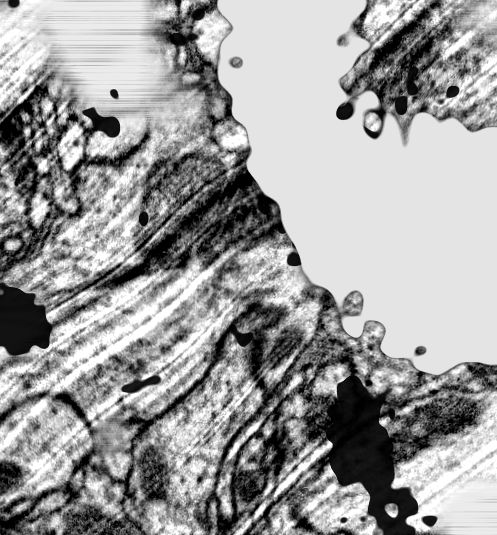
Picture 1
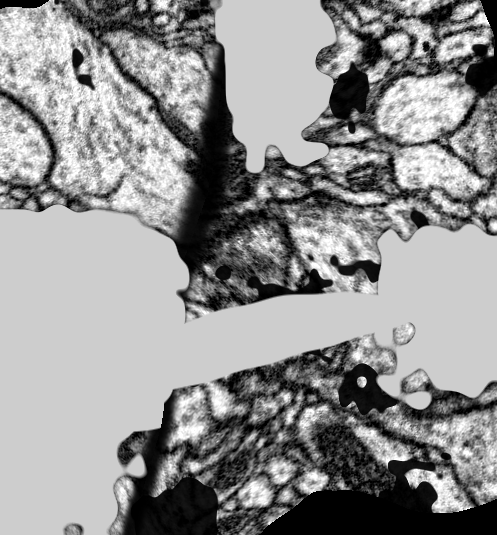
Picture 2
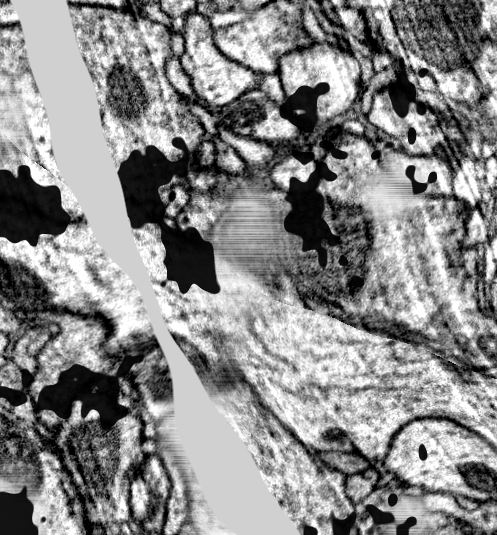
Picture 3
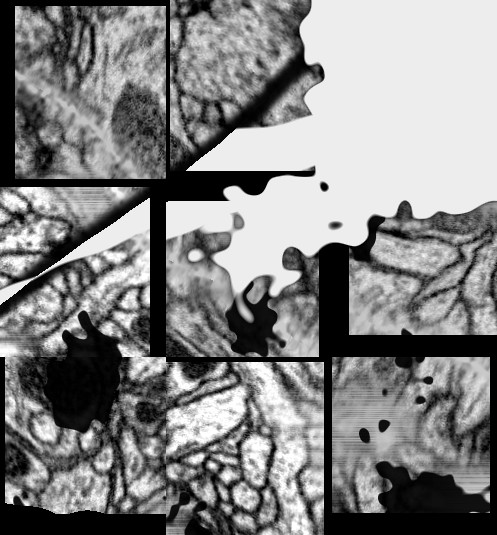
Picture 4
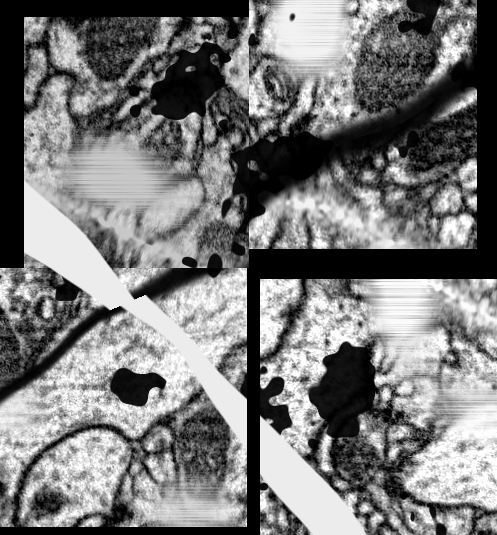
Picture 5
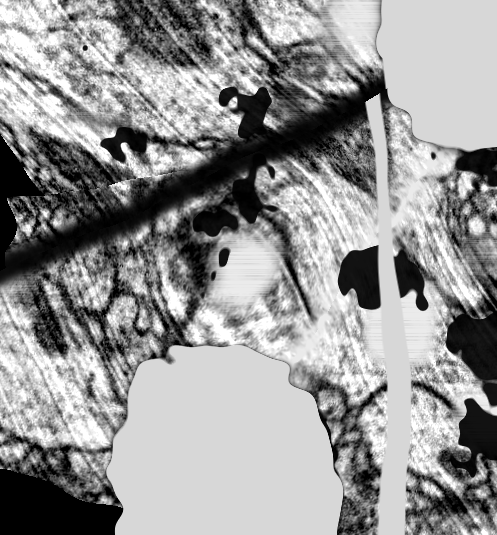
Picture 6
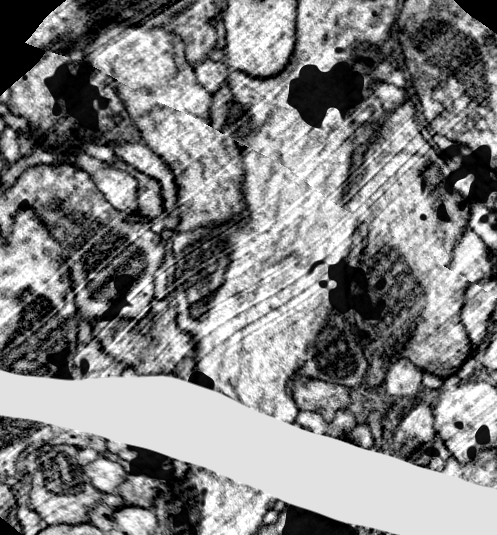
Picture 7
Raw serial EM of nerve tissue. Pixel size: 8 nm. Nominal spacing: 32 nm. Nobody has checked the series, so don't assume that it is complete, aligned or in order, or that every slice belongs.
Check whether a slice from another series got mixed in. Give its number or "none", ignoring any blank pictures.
4

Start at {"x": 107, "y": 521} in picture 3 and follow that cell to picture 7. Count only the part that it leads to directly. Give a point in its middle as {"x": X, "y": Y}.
{"x": 115, "y": 261}

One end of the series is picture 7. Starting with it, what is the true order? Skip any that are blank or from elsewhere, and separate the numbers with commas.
7, 3, 1, 6, 5, 2

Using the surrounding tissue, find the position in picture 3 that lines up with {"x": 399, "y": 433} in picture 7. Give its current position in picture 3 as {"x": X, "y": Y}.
{"x": 246, "y": 131}

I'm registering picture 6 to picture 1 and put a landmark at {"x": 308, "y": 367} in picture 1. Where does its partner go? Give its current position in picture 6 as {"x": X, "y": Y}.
{"x": 146, "y": 295}

